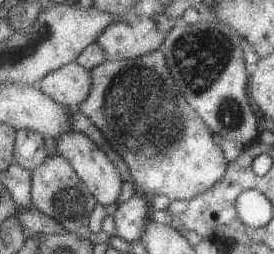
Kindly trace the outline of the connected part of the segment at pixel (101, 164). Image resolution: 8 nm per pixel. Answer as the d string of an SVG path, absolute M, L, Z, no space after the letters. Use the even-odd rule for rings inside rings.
M70 131L55 142L57 143L55 155L64 157L72 165L74 172L97 200L97 204L105 207L116 203L122 191L123 181L118 169L108 159L106 153L80 132Z

